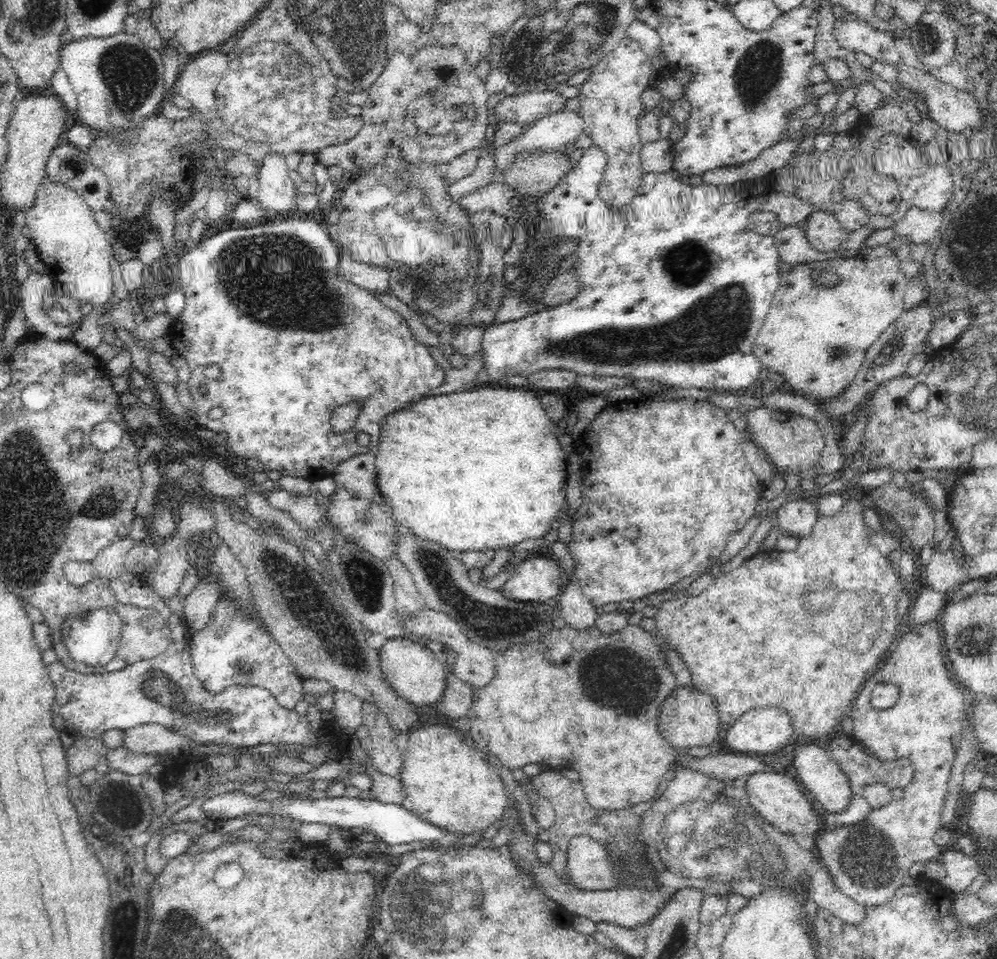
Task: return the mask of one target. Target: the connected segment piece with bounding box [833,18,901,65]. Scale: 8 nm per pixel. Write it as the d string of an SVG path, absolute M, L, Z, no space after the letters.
M857 19L835 20L833 33L838 44L852 52L864 52L874 62L895 65L901 60L894 35Z

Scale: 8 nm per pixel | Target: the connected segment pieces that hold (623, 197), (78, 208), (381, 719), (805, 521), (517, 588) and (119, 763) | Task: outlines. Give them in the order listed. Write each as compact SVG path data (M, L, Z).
M626 36L610 54L592 67L591 74L581 85L576 96L580 101L579 113L584 121L583 132L592 138L593 145L601 148L607 157L604 176L599 185L600 203L610 209L620 211L620 213L637 197L642 174L645 174L640 160L640 150L644 143L638 132L638 118L646 110L642 105L642 92L652 84L654 85L654 82L650 82L650 78L654 76L655 69L641 46L633 38Z
M47 174L36 194L34 206L26 213L25 231L44 263L45 273L59 283L64 294L81 303L105 307L114 294L110 269L113 245L94 217L94 212L78 193L66 185L52 183Z
M363 701L362 711L363 724L369 732L365 743L374 767L378 772L396 778L403 769L403 758L396 744L398 733L390 725L387 715L374 704Z
M806 500L786 501L777 510L779 530L800 539L812 532L818 517L815 502Z
M534 556L514 567L510 578L499 590L509 599L544 602L558 598L563 583L562 568L557 561Z
M124 744L117 748L109 749L106 758L107 765L111 770L118 770L131 775L147 773L147 770L158 762L156 755L132 752Z

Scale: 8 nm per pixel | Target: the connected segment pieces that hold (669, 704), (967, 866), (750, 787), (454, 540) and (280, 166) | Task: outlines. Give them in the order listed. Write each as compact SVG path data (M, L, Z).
M678 687L664 699L659 709L658 729L666 742L681 751L697 746L710 747L724 730L719 720L715 698L695 687Z
M952 845L945 847L938 859L947 872L942 885L956 895L960 895L974 882L981 867L976 858L966 855Z
M760 771L748 777L746 782L748 796L745 803L759 812L768 824L776 826L783 833L816 838L813 834L818 833L818 830L821 832L823 827L821 822L818 822L818 816L805 793L805 790L800 790L796 779L788 778L787 775L775 771Z
M508 385L476 386L464 392L451 392L442 395L421 396L415 399L409 406L392 412L384 418L380 426L380 449L376 454L376 468L378 476L376 482L380 499L391 506L393 515L396 517L401 529L411 532L416 537L425 541L434 541L447 548L449 551L458 552L482 551L486 549L509 548L513 544L524 540L542 538L550 524L558 518L558 512L566 504L566 452L556 436L554 421L540 401L539 393L530 388L519 388Z
M268 153L259 165L258 197L253 200L257 213L296 213L295 186L290 179L286 157L280 153Z

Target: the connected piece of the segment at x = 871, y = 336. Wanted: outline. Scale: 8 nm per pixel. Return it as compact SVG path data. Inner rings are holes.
M889 244L876 248L863 246L857 252L845 256L794 264L789 271L780 273L779 286L771 301L767 318L754 341L752 352L766 370L776 372L784 378L789 392L821 403L840 396L852 384L865 360L867 349L880 338L880 334L892 322L896 322L906 312L904 292L908 279L904 277L900 268L901 260L895 252L896 250L891 249ZM820 270L837 274L839 282L833 287L824 287L813 282L811 274Z

